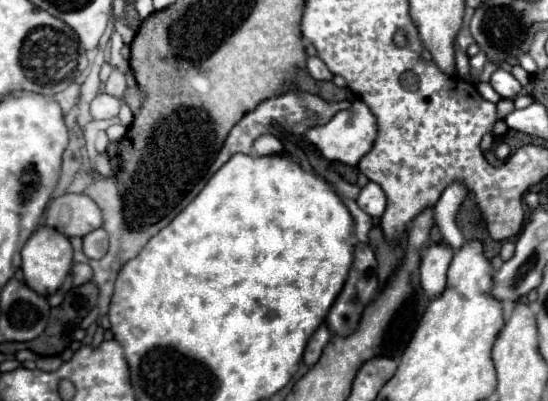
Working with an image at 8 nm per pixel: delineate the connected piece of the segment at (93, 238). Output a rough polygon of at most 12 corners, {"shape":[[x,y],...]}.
{"shape":[[93,230],[83,238],[87,258],[103,258],[107,232]]}

